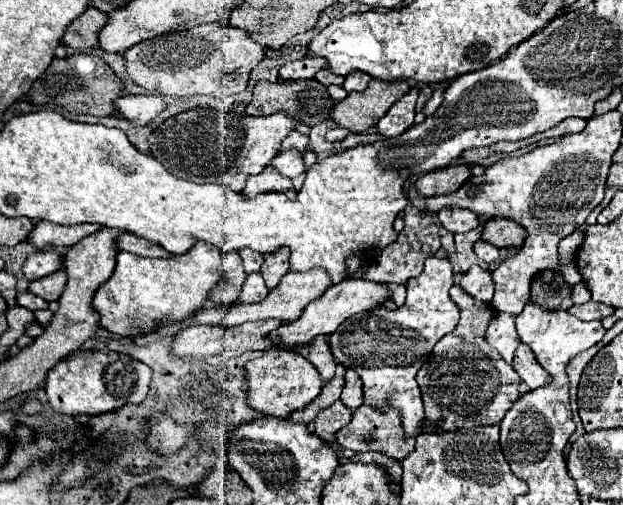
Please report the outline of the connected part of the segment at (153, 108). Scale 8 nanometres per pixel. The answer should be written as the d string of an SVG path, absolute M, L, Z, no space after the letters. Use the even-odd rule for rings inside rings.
M122 96L116 102L116 108L120 116L134 122L136 126L150 124L164 108L166 102L160 96Z

